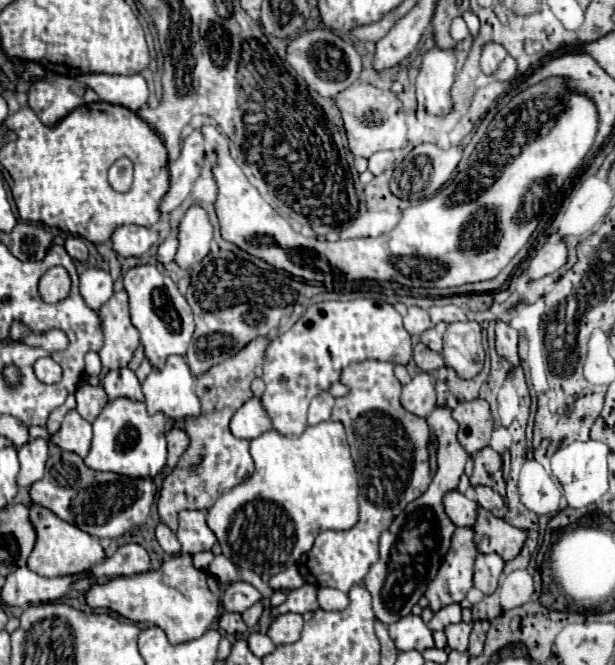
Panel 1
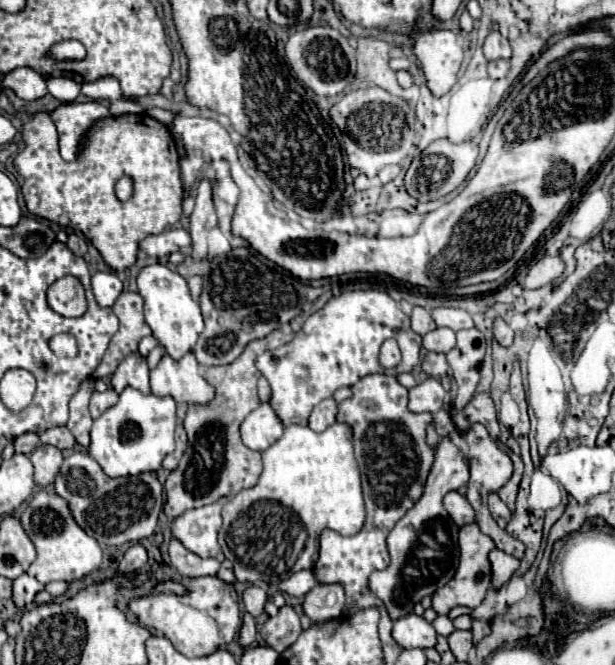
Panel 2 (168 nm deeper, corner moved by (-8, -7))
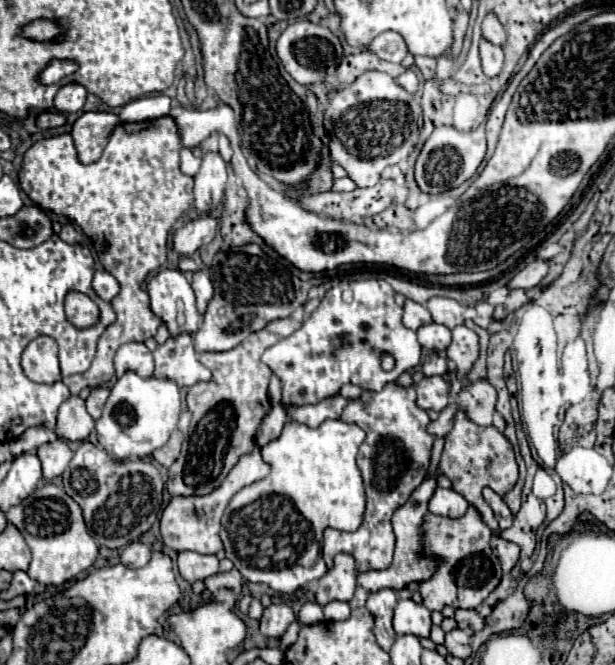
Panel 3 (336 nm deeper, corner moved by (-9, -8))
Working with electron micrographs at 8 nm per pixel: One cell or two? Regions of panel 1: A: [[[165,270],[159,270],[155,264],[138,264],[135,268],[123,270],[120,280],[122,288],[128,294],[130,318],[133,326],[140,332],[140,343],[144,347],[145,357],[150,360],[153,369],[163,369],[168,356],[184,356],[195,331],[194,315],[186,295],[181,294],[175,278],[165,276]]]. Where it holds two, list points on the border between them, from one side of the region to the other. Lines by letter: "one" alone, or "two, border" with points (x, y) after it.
A: one

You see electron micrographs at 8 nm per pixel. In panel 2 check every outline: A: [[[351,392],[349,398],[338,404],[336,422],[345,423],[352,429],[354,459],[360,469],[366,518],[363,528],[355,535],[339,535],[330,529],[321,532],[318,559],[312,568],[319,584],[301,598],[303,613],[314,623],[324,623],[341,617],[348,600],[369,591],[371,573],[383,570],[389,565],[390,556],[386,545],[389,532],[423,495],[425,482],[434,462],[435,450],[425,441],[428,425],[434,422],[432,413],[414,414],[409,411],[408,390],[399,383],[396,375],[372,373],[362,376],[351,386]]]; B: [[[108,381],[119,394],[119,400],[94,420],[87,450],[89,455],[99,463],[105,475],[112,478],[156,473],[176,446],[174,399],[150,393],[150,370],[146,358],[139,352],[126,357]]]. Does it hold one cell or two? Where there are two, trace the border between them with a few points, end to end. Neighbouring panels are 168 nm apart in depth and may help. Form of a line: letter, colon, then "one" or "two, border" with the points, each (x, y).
A: two, border (319, 583), (336, 582), (341, 587), (347, 600)
B: two, border (149, 392), (142, 393), (134, 387), (127, 386), (119, 394)

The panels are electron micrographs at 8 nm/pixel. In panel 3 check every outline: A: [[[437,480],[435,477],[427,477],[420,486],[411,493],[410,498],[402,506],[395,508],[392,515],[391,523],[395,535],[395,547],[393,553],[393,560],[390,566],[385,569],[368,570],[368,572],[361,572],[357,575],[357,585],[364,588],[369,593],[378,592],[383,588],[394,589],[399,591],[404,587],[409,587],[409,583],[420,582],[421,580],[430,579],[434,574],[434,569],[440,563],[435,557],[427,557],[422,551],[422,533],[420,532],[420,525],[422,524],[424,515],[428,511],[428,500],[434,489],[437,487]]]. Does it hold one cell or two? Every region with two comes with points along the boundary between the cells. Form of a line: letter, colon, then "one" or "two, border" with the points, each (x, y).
A: one

